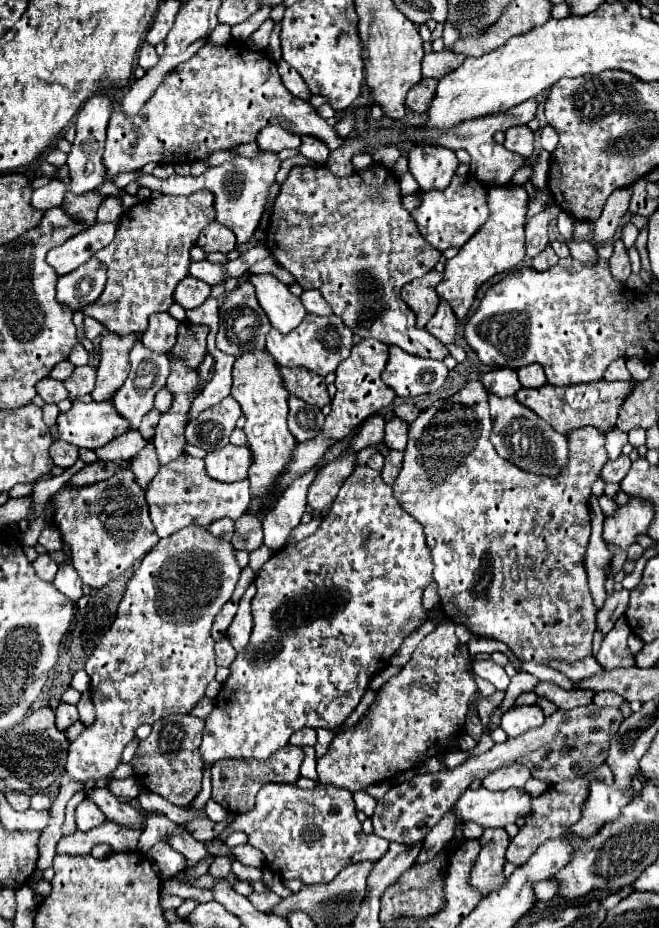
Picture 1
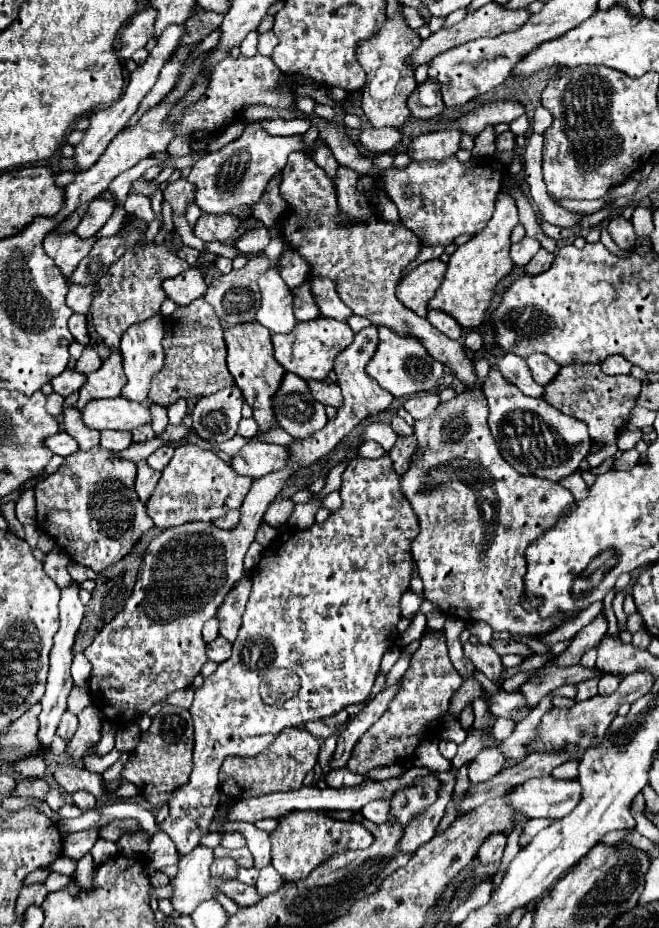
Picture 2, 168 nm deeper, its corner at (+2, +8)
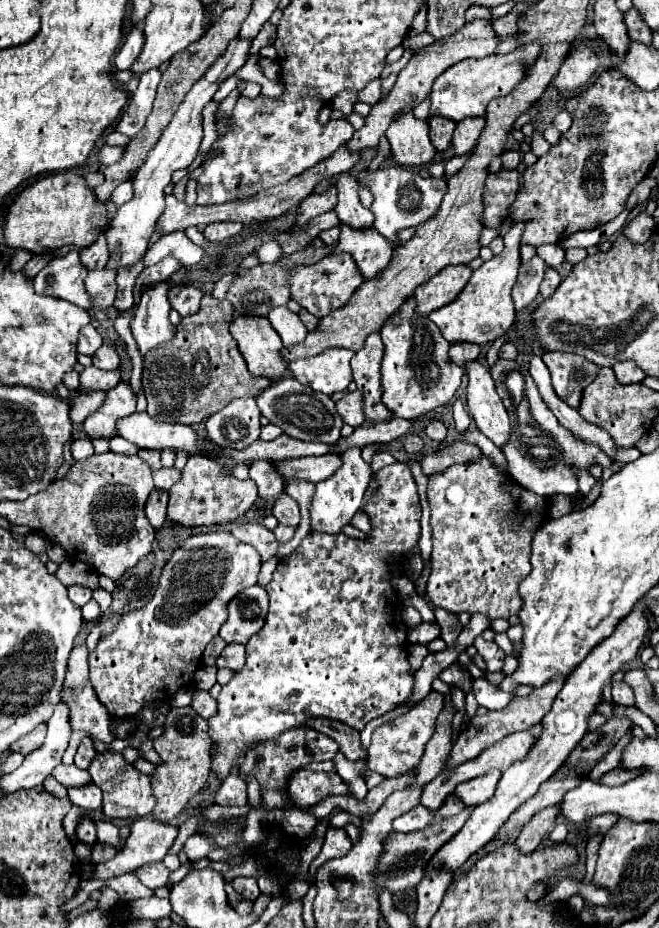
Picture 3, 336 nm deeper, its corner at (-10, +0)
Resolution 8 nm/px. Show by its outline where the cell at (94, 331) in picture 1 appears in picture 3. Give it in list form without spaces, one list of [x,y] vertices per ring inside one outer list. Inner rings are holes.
[[[89,324],[81,330],[79,340],[77,340],[77,354],[87,354],[91,356],[93,352],[97,352],[97,348],[103,344],[103,338],[99,336],[99,332]]]

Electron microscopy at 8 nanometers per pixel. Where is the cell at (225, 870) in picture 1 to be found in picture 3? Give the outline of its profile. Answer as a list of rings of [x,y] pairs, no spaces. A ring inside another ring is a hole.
[[[239,876],[239,878],[235,878],[231,884],[233,884],[233,888],[235,888],[241,896],[245,896],[245,900],[251,900],[251,902],[255,902],[255,900],[259,898],[259,894],[261,894],[255,878],[241,878],[241,876]]]

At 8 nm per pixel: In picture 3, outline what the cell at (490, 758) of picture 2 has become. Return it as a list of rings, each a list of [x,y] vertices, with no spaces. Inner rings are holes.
[[[489,770],[489,774],[483,774],[483,776],[477,776],[477,778],[469,780],[469,782],[459,784],[453,790],[453,794],[465,806],[479,806],[481,802],[489,800],[495,794],[495,788],[497,788],[499,778],[501,778],[501,772],[499,770]]]

